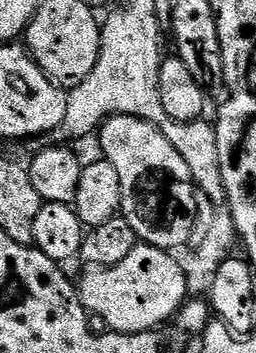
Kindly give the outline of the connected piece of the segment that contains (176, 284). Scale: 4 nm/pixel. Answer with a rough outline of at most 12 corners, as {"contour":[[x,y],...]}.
{"contour":[[139,244],[84,271],[79,293],[119,334],[157,330],[185,305],[170,251]]}

